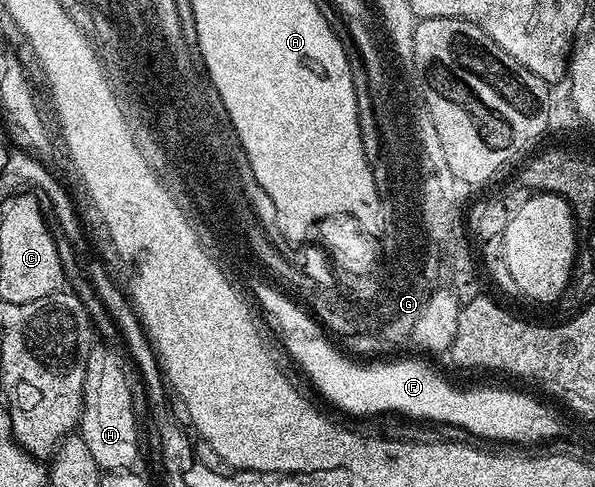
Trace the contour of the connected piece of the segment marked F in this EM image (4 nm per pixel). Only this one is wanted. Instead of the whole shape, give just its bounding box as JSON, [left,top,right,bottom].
[291,338,557,442]

